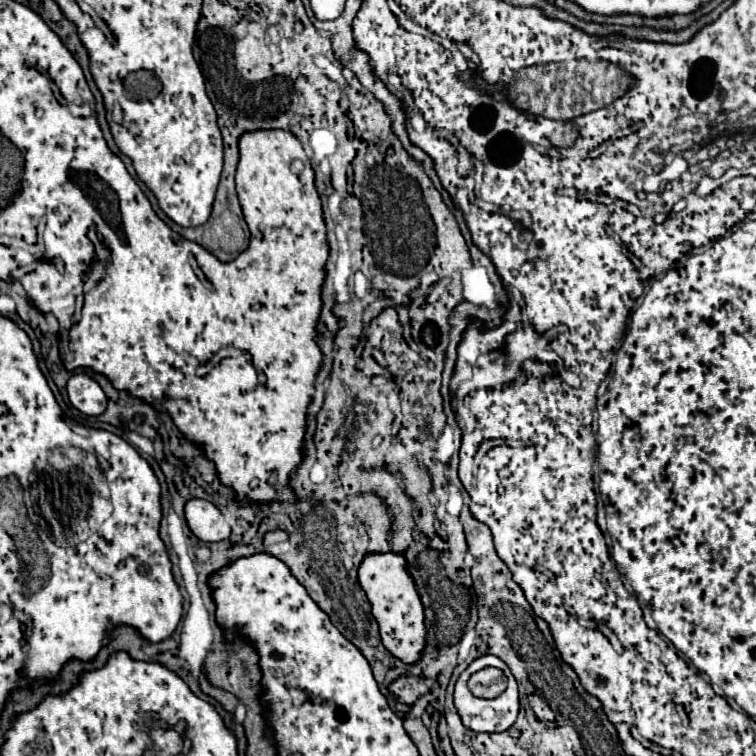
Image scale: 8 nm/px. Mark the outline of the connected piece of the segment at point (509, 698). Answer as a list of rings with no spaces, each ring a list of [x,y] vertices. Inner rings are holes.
[[[483,655],[483,657],[475,659],[475,661],[461,673],[461,677],[459,677],[457,685],[455,685],[455,707],[457,707],[459,717],[461,717],[461,721],[463,721],[463,725],[465,725],[467,729],[471,729],[471,731],[483,731],[483,733],[503,733],[503,731],[507,731],[507,729],[515,723],[517,713],[519,713],[517,681],[515,681],[515,677],[511,675],[509,667],[507,667],[499,657],[495,657],[495,655]],[[487,665],[499,667],[499,669],[505,673],[505,677],[509,679],[507,691],[501,693],[497,699],[479,699],[479,697],[475,697],[475,695],[469,691],[469,687],[467,687],[467,681],[469,681],[469,677],[477,671],[477,667],[487,667]]]

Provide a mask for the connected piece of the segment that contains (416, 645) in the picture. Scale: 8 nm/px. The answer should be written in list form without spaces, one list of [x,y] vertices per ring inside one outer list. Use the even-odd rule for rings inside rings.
[[[395,553],[367,555],[359,567],[359,583],[365,589],[373,617],[379,623],[383,645],[401,661],[415,663],[425,647],[425,623],[423,623],[423,605],[419,601],[415,583],[407,573],[405,557]]]

